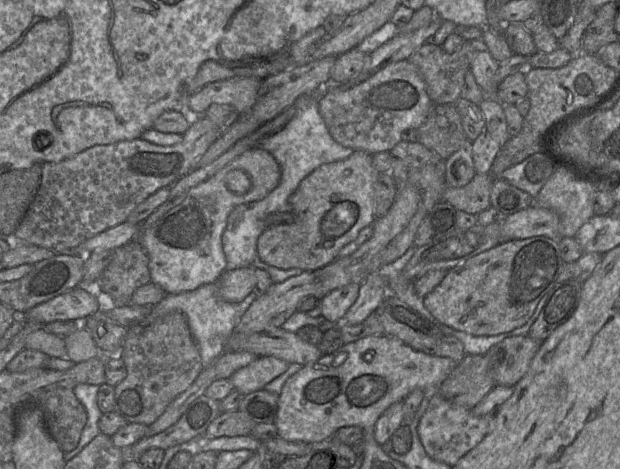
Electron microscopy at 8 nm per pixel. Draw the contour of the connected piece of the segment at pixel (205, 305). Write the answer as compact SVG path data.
M217 281L216 283L202 285L193 291L166 294L160 302L151 307L149 315L139 324L143 324L143 326L150 325L172 312L181 312L186 317L204 369L213 364L226 351L226 342L242 315L242 306L221 299L218 296Z

